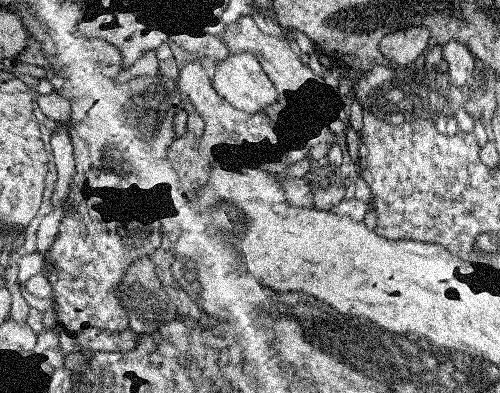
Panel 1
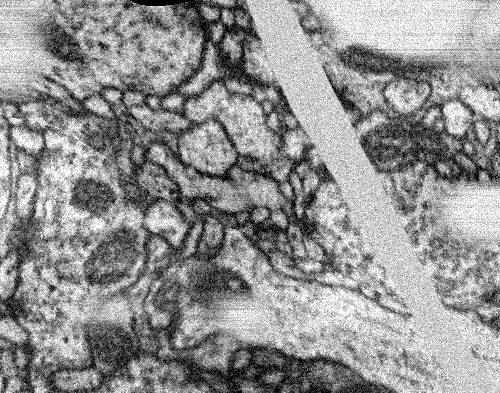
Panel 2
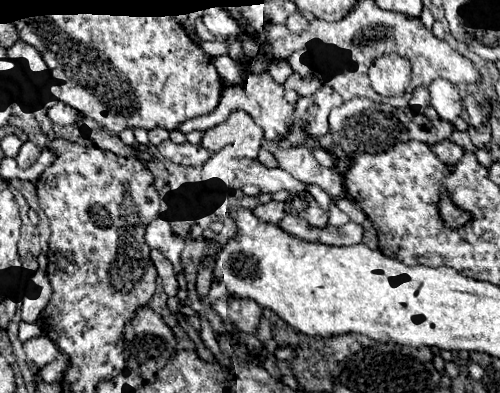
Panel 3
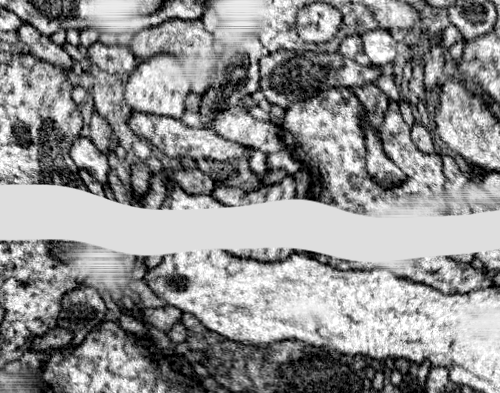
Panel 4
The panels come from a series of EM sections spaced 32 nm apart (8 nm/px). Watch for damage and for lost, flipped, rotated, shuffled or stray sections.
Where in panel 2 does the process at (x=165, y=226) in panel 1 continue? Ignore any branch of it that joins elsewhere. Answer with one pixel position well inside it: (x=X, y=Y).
(x=160, y=249)

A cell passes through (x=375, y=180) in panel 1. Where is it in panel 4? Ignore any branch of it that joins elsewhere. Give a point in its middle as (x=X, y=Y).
(x=328, y=134)

